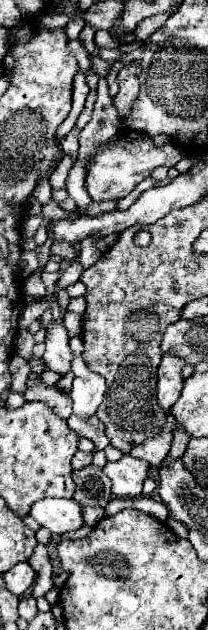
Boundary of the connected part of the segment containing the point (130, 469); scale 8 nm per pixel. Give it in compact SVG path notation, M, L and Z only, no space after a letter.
M124 454L118 462L106 462L104 474L112 480L112 494L116 498L142 496L142 482L146 480L148 464Z

